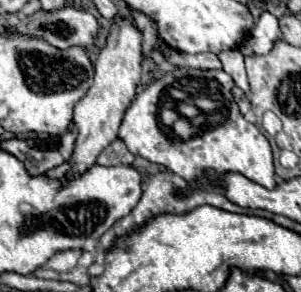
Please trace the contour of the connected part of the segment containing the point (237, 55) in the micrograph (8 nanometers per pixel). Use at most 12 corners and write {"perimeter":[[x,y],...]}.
{"perimeter":[[229,49],[219,55],[223,71],[233,77],[235,85],[247,93],[243,53]]}

